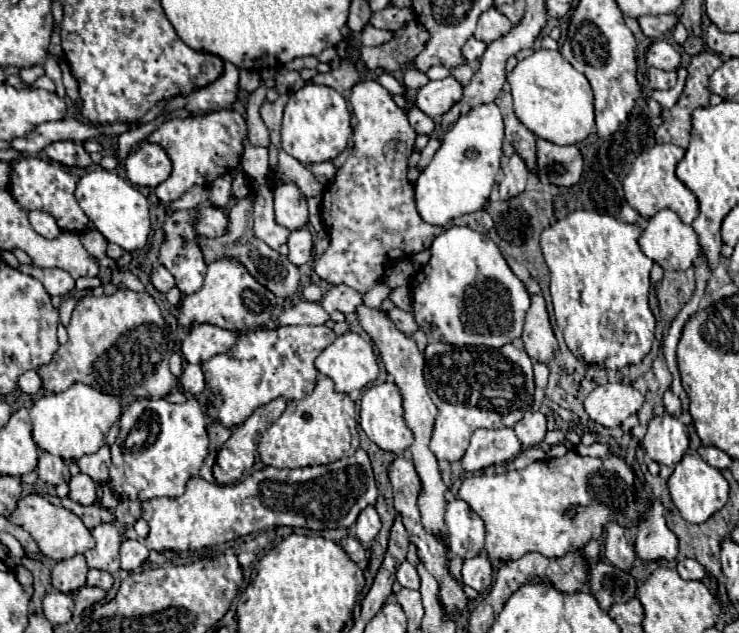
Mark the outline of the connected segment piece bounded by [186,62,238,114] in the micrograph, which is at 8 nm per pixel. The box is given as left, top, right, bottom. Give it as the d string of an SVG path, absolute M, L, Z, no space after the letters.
M226 62L222 76L212 84L192 92L192 98L188 98L186 106L188 110L196 110L196 114L200 114L200 110L208 114L214 110L230 108L232 102L236 100L236 94L238 94L238 68Z

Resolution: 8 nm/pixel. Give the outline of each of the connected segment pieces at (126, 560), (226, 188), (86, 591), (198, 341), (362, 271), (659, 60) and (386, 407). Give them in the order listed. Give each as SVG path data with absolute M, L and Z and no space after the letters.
M124 540L120 546L120 560L122 560L122 570L132 572L138 570L146 560L148 560L148 548L138 542L138 540Z
M222 174L220 178L216 178L210 186L208 186L208 194L210 194L210 202L218 208L228 206L228 202L232 200L232 184L230 184L230 174Z
M84 586L80 590L74 592L74 602L76 602L76 614L82 614L86 608L90 608L92 604L100 602L106 596L106 592L102 588L92 588L92 586Z
M198 324L182 342L182 354L190 364L202 364L216 354L228 352L238 342L240 332L224 330L214 324Z
M362 80L352 88L350 94L352 112L356 116L354 126L354 148L344 162L344 166L336 172L334 182L326 186L322 198L322 222L330 234L328 250L316 258L316 274L328 284L346 284L360 294L366 294L374 284L382 282L386 264L398 258L408 258L418 250L426 250L436 236L440 236L448 226L432 226L426 224L414 202L414 188L406 178L408 172L408 156L412 154L416 132L408 124L408 116L400 110L392 98L392 94L380 86L376 80Z
M658 40L648 48L646 62L660 70L676 70L680 66L680 54L666 40Z
M394 382L374 384L362 394L360 402L360 426L368 434L372 442L376 442L382 450L394 452L396 456L404 454L404 450L412 444L412 432L408 430L404 422L404 410L402 410L402 396Z

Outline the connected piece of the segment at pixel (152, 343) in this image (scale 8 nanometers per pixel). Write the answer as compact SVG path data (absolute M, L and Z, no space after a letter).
M116 290L110 296L82 296L72 312L72 320L68 326L68 342L56 350L48 366L38 368L38 374L48 394L58 394L68 390L68 386L72 386L74 382L84 382L100 392L116 394L120 398L164 398L176 386L176 378L168 368L168 356L172 348L174 338L170 334L170 328L164 322L158 304L148 292Z

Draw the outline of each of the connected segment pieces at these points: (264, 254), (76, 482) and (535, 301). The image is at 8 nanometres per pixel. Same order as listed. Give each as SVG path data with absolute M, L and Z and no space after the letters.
M248 194L246 198L238 200L232 210L230 210L230 216L228 216L228 232L220 238L198 238L200 242L200 248L204 250L204 258L206 262L214 262L216 258L222 258L222 256L234 256L238 258L246 270L260 282L264 284L268 290L272 290L278 298L290 298L296 294L298 290L298 284L300 284L300 274L298 274L298 268L282 254L278 254L276 250L272 250L270 246L266 246L260 238L256 238L254 230L252 230L252 204L254 204L254 194Z
M76 474L70 478L70 494L68 498L82 504L82 506L90 506L96 500L96 484L92 478L88 478L86 474Z
M542 294L532 296L532 306L526 314L522 340L524 340L524 348L526 348L528 356L534 362L548 362L552 358L552 354L556 354L556 350L558 350L558 342L554 338Z

